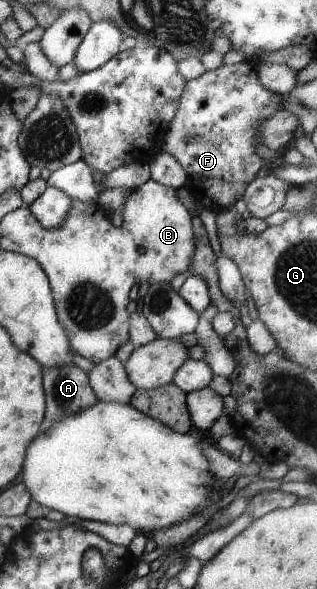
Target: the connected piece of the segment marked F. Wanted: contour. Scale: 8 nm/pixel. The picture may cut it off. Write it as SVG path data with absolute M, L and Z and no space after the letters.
M242 61L206 71L200 78L187 81L177 114L170 125L169 132L165 134L163 150L172 154L182 165L188 176L186 187L193 192L197 204L201 204L206 212L214 212L214 214L224 212L228 206L238 202L244 196L250 182L256 180L258 171L262 168L264 160L256 153L256 147L262 142L256 130L260 128L262 120L282 110L282 101L286 99L284 95L274 94L272 90L262 86L257 68L260 68L258 61Z

